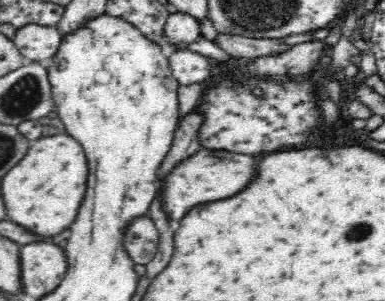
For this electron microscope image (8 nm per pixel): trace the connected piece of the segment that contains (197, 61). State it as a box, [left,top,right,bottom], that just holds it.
[167,49,211,84]

